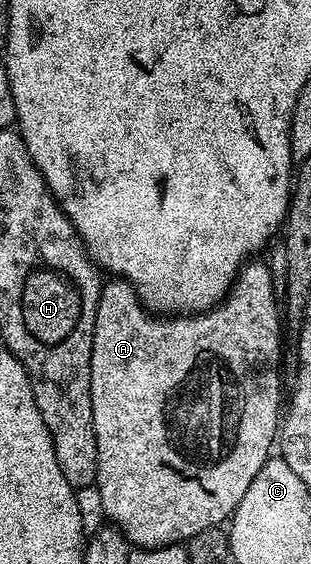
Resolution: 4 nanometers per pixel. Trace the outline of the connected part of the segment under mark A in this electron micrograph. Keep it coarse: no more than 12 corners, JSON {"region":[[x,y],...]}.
{"region":[[272,271],[161,317],[100,288],[104,519],[231,520],[282,423]]}

